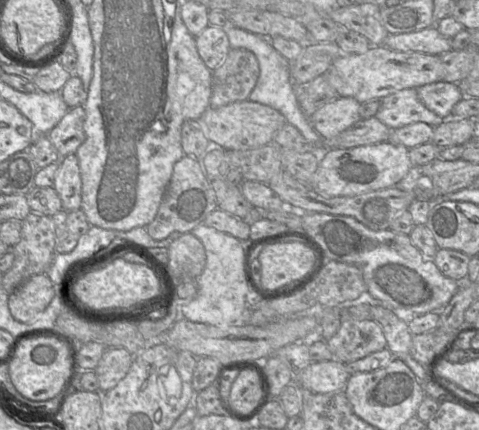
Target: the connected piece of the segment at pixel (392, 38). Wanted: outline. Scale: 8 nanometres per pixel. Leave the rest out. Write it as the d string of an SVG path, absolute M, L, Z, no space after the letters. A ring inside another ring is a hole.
M434 25L411 33L389 34L383 45L395 51L438 56L452 50L451 39L443 36Z

